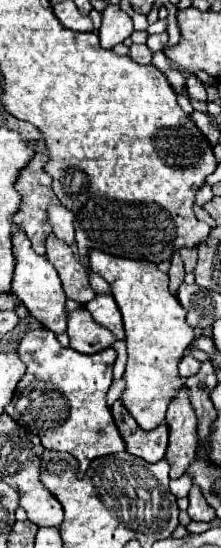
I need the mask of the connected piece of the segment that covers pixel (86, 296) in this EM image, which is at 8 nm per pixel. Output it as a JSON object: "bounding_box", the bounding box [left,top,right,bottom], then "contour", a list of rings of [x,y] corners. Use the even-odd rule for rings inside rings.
{"bounding_box":[46,234,96,304],"contour":[[[50,234],[46,238],[46,258],[52,262],[52,266],[58,270],[64,292],[70,300],[76,300],[80,304],[90,302],[96,294],[90,288],[90,274],[88,268],[84,268],[74,252],[70,250],[70,246],[58,238],[54,238],[54,234]]]}

